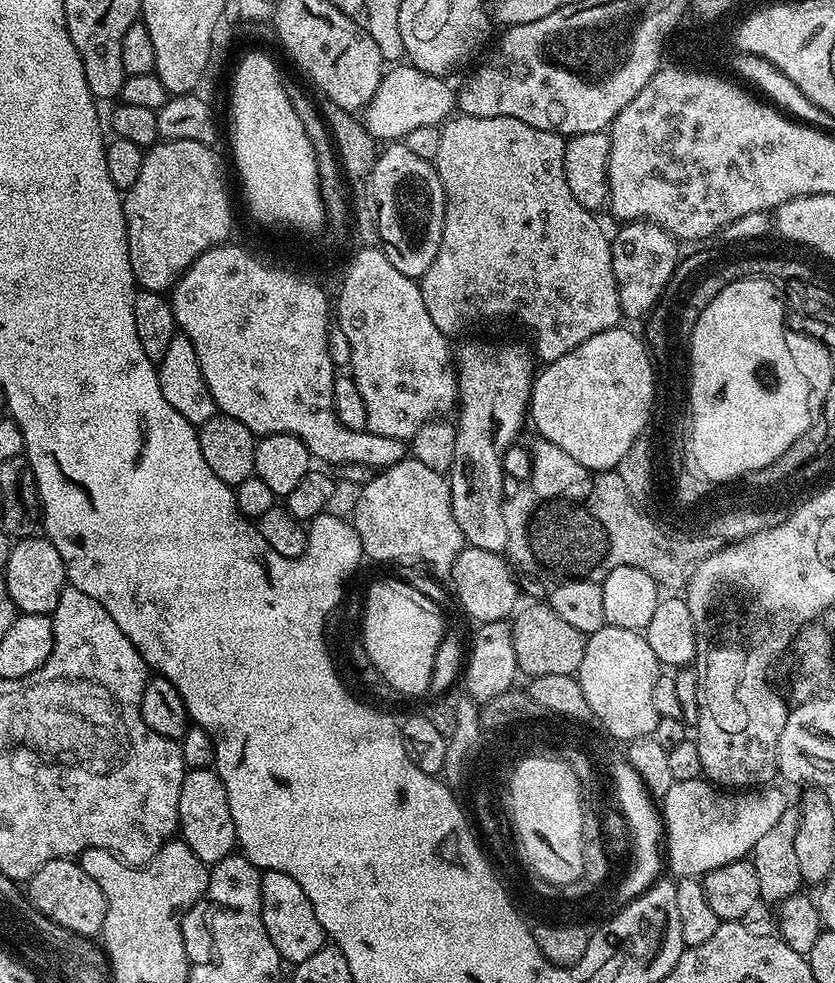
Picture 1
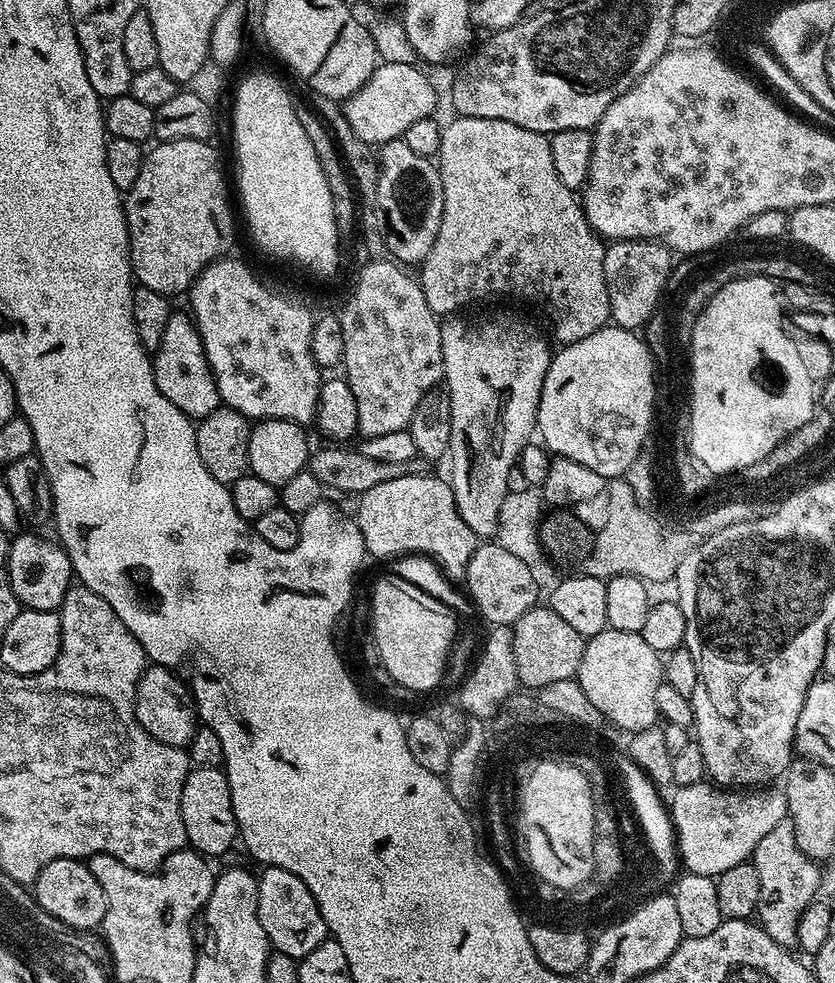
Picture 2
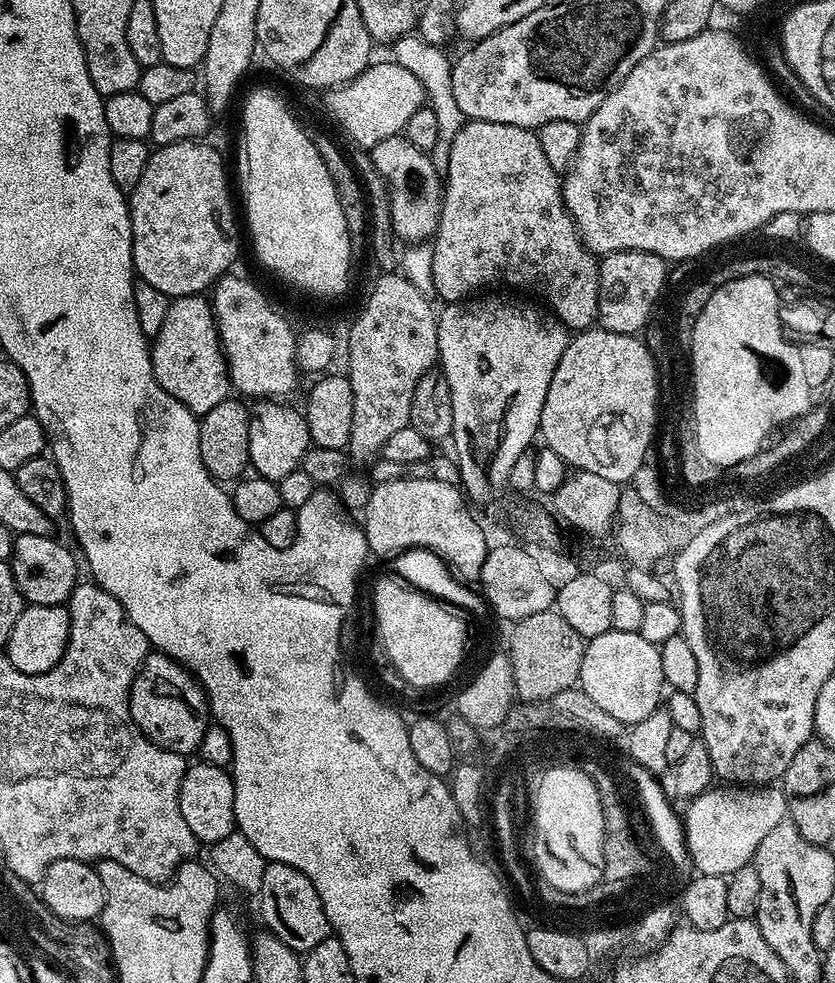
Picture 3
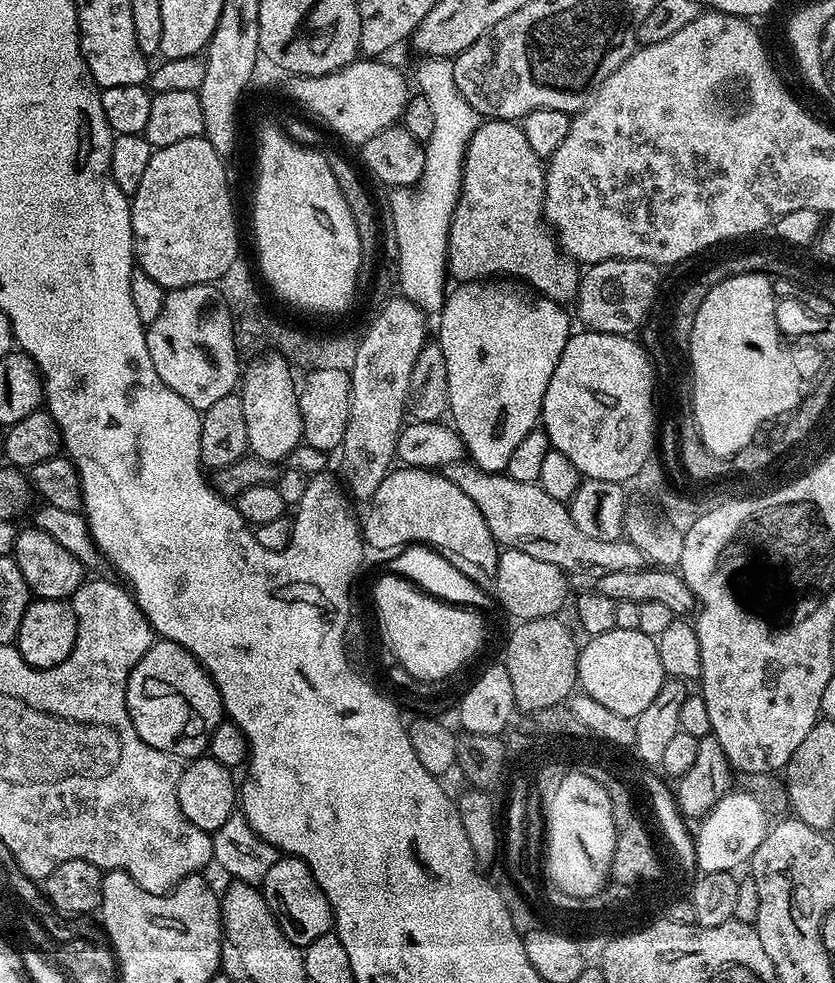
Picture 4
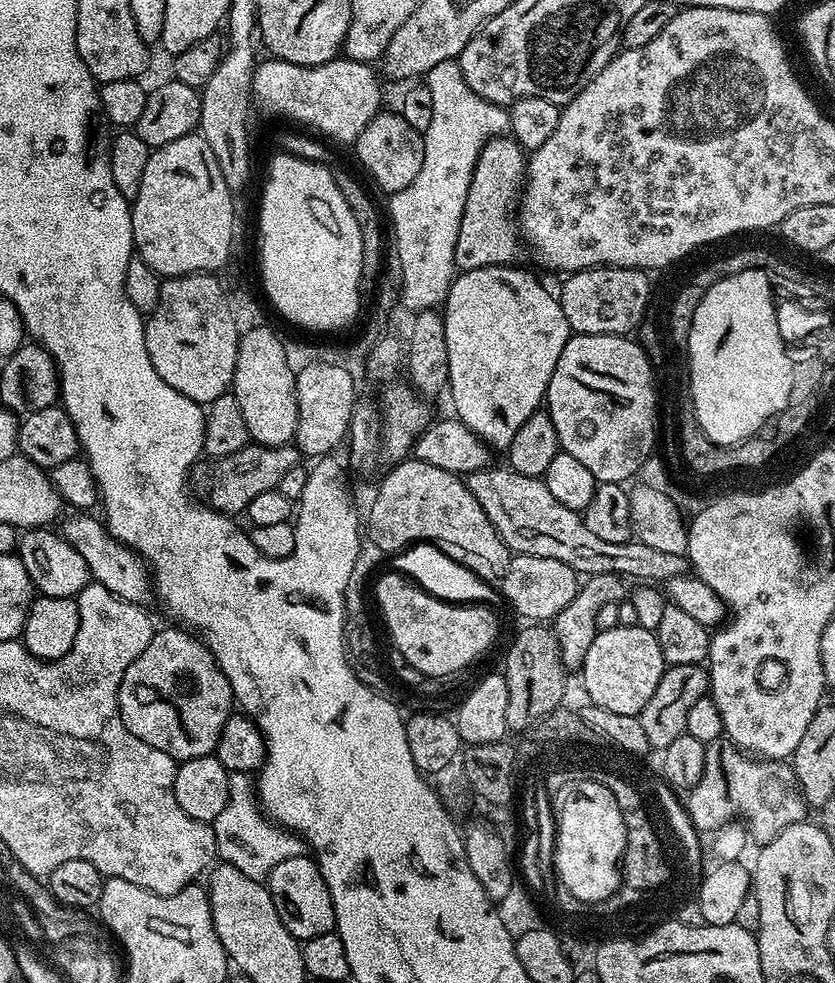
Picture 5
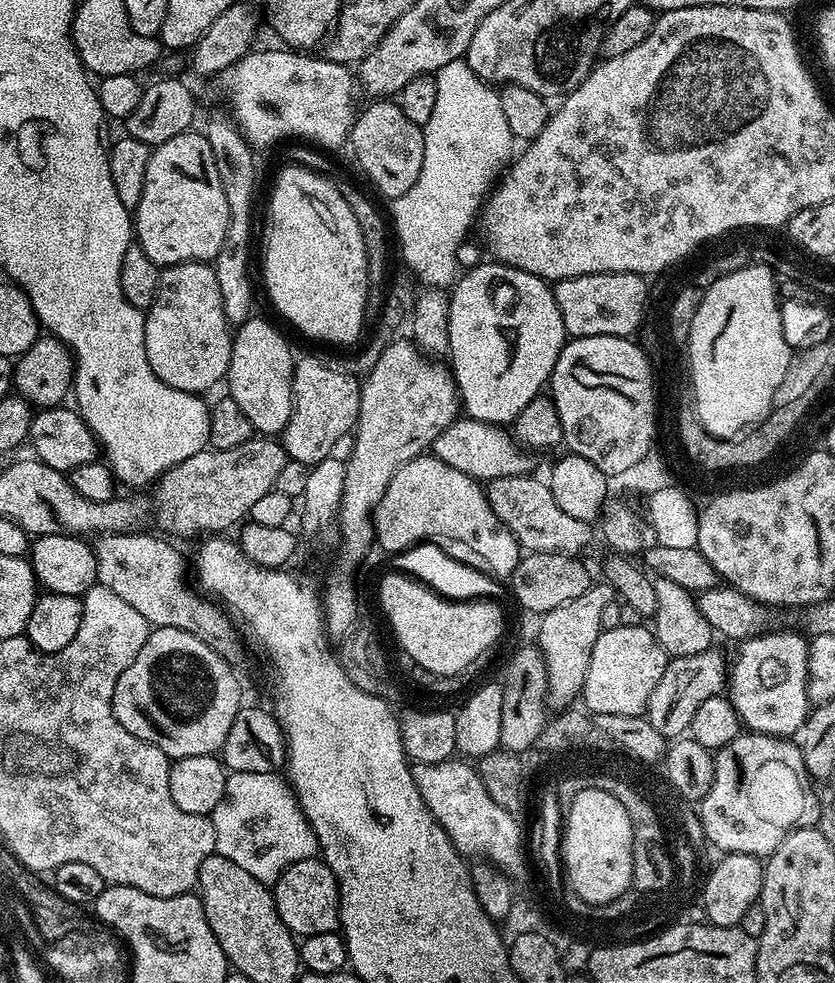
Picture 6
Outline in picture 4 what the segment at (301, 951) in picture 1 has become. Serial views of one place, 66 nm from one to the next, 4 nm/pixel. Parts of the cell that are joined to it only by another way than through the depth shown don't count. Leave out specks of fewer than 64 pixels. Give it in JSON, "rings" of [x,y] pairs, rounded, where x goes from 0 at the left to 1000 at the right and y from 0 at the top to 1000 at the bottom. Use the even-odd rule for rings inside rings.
{"rings":[[[337,870],[320,886],[314,906],[323,926],[334,937],[338,950],[359,965],[376,958],[376,954],[386,954],[392,948],[399,947],[400,933],[395,918],[364,875]]]}

